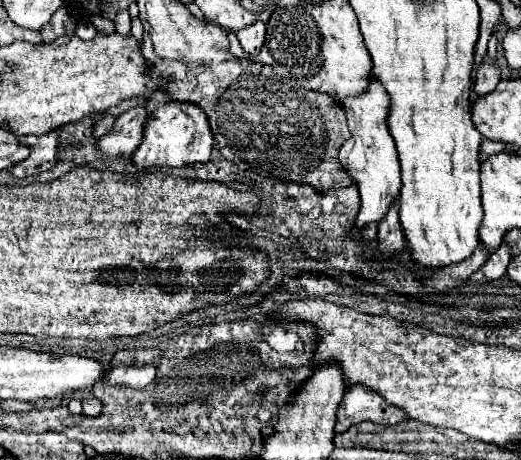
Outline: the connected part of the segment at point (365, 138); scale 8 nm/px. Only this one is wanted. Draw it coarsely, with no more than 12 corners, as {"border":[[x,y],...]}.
{"border":[[371,78],[343,110],[339,150],[359,188],[357,228],[381,222],[399,196],[389,96]]}

